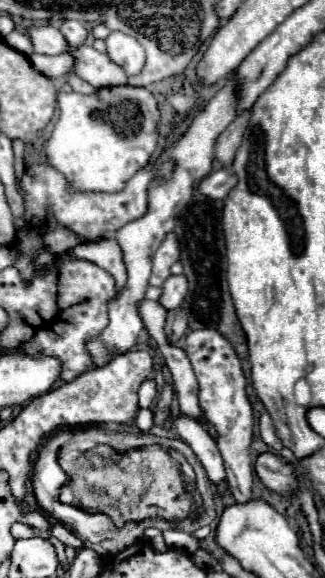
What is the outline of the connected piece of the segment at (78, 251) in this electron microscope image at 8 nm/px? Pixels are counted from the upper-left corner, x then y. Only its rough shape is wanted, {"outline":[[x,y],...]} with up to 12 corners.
{"outline":[[115,240],[82,243],[64,255],[93,262],[126,288],[123,253]]}

